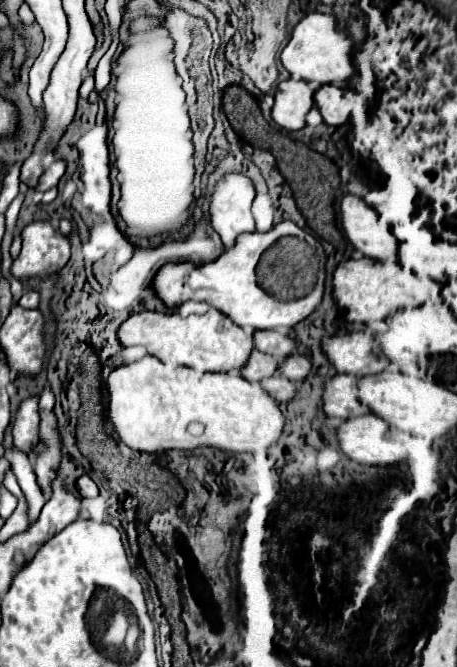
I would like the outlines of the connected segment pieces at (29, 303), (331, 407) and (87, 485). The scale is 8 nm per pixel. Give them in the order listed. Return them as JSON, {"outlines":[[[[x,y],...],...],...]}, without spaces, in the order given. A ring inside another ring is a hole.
{"outlines":[[[[26,291],[18,304],[25,309],[37,309],[39,305],[40,295],[35,291]]],[[[337,374],[335,378],[327,380],[327,388],[323,396],[323,410],[333,418],[343,418],[343,420],[365,416],[371,412],[359,400],[357,378],[351,374]]],[[[81,476],[81,478],[75,482],[75,486],[77,486],[77,492],[79,492],[83,498],[95,498],[95,496],[99,494],[97,484],[95,484],[89,476]]]]}

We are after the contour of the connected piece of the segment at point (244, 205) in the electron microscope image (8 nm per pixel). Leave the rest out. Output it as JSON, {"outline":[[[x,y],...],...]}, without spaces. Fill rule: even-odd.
{"outline":[[[227,174],[211,196],[211,224],[221,234],[225,248],[233,248],[239,234],[255,232],[251,202],[255,190],[243,174]]]}

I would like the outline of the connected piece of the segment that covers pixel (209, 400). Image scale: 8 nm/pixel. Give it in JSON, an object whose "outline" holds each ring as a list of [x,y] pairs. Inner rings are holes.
{"outline":[[[145,356],[113,370],[107,390],[109,426],[121,444],[141,452],[199,446],[257,452],[271,448],[285,430],[285,416],[277,400],[237,372],[191,372],[189,366],[165,366],[159,358]]]}

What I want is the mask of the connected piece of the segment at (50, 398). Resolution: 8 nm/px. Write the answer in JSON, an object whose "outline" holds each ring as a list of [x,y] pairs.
{"outline":[[[47,384],[40,396],[39,400],[39,410],[40,411],[50,411],[55,405],[55,397],[50,389],[50,385]]]}

